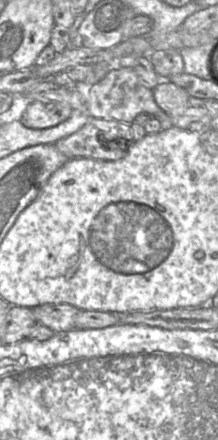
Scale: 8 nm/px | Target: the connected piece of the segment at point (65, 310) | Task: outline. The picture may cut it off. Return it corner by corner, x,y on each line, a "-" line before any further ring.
43,304
33,307
37,323
56,332
66,332
75,328
75,318
80,311
70,304

